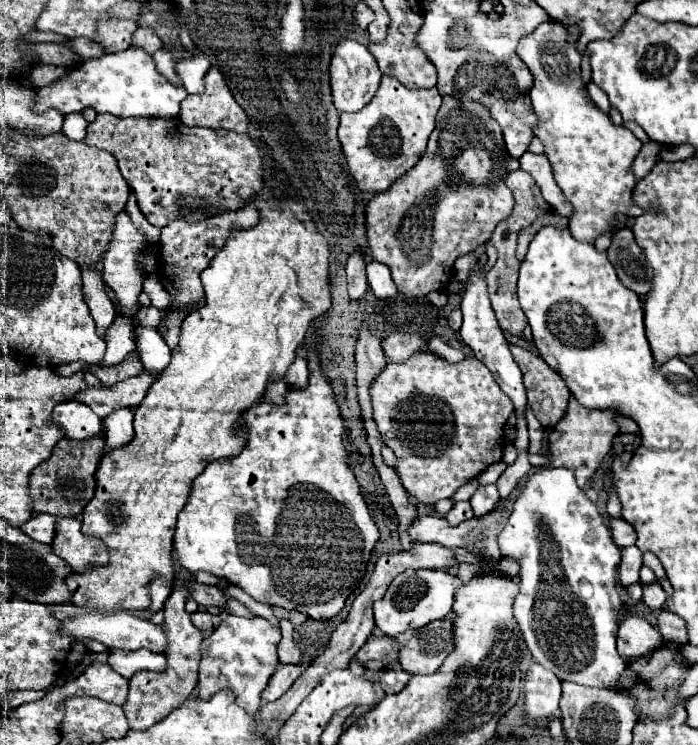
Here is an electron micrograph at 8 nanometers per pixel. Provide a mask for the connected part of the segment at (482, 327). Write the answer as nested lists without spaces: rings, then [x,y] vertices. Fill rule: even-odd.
[[[476,260],[470,278],[468,278],[468,286],[466,292],[462,296],[462,314],[464,314],[464,324],[460,328],[460,336],[464,340],[466,346],[472,348],[474,356],[486,364],[486,368],[494,374],[498,386],[512,398],[514,408],[516,410],[526,410],[526,390],[524,390],[524,382],[522,382],[522,372],[516,364],[516,360],[512,358],[512,352],[508,348],[508,340],[504,338],[502,328],[498,326],[498,320],[494,316],[494,310],[490,306],[490,298],[488,298],[488,288],[486,288],[486,276],[484,276],[484,264],[480,264],[480,260]]]

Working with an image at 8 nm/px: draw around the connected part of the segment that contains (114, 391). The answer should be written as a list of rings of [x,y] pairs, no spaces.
[[[146,368],[134,376],[134,378],[128,378],[116,386],[90,386],[88,390],[80,392],[78,398],[80,402],[88,404],[98,416],[106,418],[110,412],[114,412],[116,408],[136,408],[144,394],[148,392],[148,386],[158,378],[158,374],[154,372],[148,372]]]

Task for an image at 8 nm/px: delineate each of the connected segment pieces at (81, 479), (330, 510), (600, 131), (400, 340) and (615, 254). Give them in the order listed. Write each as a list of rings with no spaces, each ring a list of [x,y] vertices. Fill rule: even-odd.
[[[104,432],[100,434],[100,438],[88,438],[88,442],[70,442],[70,438],[62,438],[54,446],[52,456],[42,462],[30,476],[30,496],[34,512],[56,510],[56,516],[68,518],[82,514],[84,506],[96,492],[96,466],[100,464],[100,458],[104,458],[104,450]]]
[[[315,348],[307,349],[308,368],[310,372],[310,380],[308,386],[304,390],[292,390],[292,394],[288,394],[288,404],[286,406],[272,406],[268,402],[256,404],[248,410],[248,433],[250,440],[246,442],[246,448],[242,450],[242,454],[238,454],[236,458],[226,458],[224,462],[212,462],[208,464],[208,468],[204,470],[204,474],[200,474],[192,486],[192,494],[188,504],[178,515],[176,530],[174,535],[174,551],[172,557],[177,560],[180,566],[188,568],[190,572],[200,572],[206,570],[222,580],[228,580],[234,586],[240,586],[246,594],[250,594],[254,600],[264,602],[268,606],[280,606],[286,610],[298,610],[308,614],[314,620],[330,620],[332,616],[336,616],[344,604],[346,598],[354,592],[354,588],[360,584],[360,580],[366,574],[366,566],[370,560],[370,554],[380,538],[378,526],[374,524],[374,520],[370,518],[368,506],[364,502],[364,496],[360,492],[360,484],[352,472],[350,460],[348,460],[348,452],[344,448],[342,442],[342,434],[344,434],[344,422],[340,416],[340,408],[336,402],[336,394],[334,388],[328,380],[328,376],[322,370],[318,351]]]
[[[540,24],[520,42],[518,56],[534,74],[534,86],[530,90],[532,110],[538,116],[534,134],[544,144],[556,184],[574,206],[568,228],[574,238],[594,242],[600,234],[614,228],[610,222],[614,214],[622,212],[628,218],[636,218],[644,212],[632,202],[636,186],[632,162],[642,142],[628,128],[614,126],[610,116],[594,106],[580,78],[582,56],[576,44],[568,42],[568,30],[562,24]]]
[[[392,334],[382,340],[384,354],[390,362],[406,362],[418,350],[420,344],[426,344],[426,340],[414,334]]]
[[[630,228],[618,230],[614,234],[612,246],[608,248],[608,258],[618,270],[618,278],[624,282],[624,286],[644,298],[652,288],[654,274],[644,258],[644,250],[640,250],[640,246],[636,244]]]

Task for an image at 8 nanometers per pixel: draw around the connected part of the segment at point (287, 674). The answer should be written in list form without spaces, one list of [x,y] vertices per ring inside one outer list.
[[[304,656],[304,664],[300,666],[294,666],[294,664],[286,664],[286,666],[280,666],[274,676],[270,678],[266,690],[262,692],[262,700],[266,702],[272,702],[272,700],[278,700],[284,692],[288,692],[288,688],[294,684],[294,680],[306,670],[306,666],[312,662],[310,656]]]

